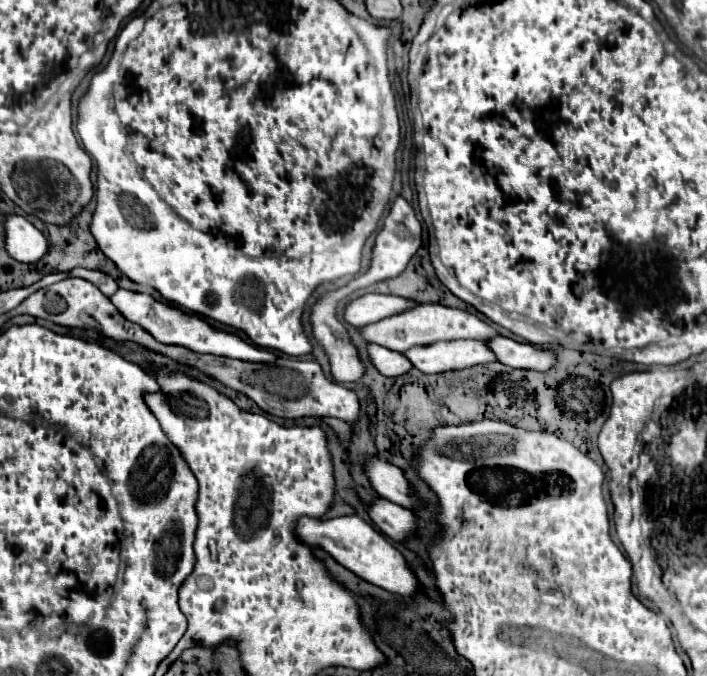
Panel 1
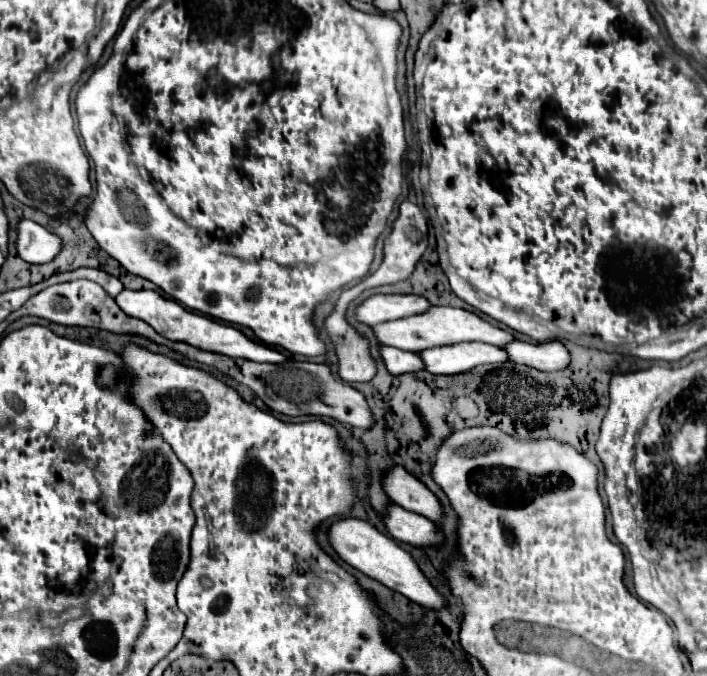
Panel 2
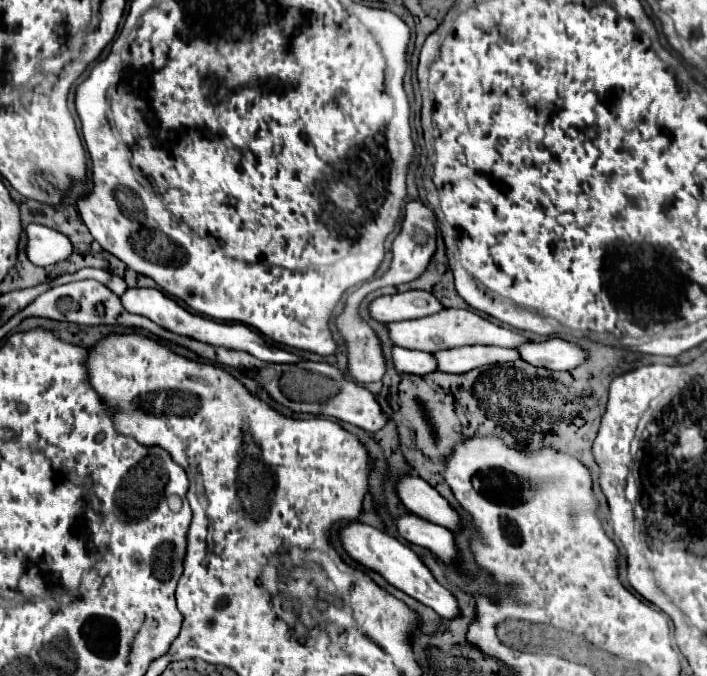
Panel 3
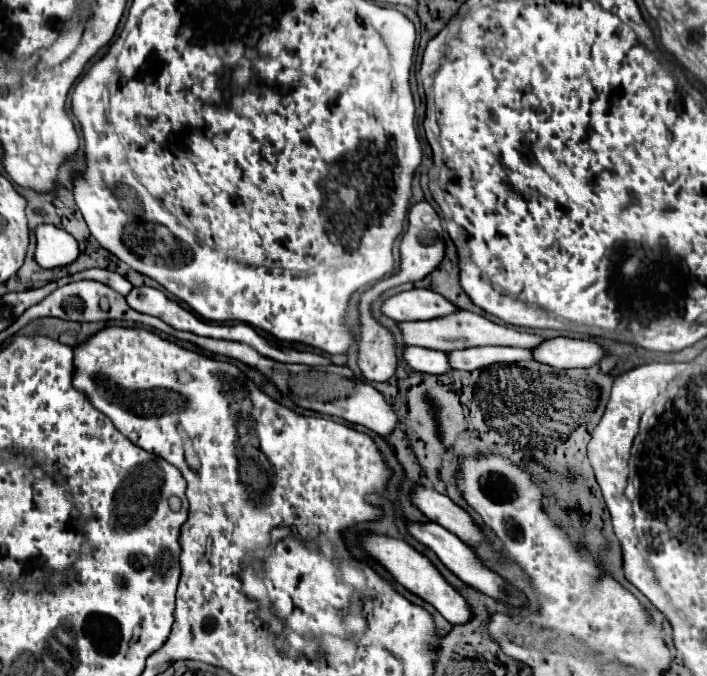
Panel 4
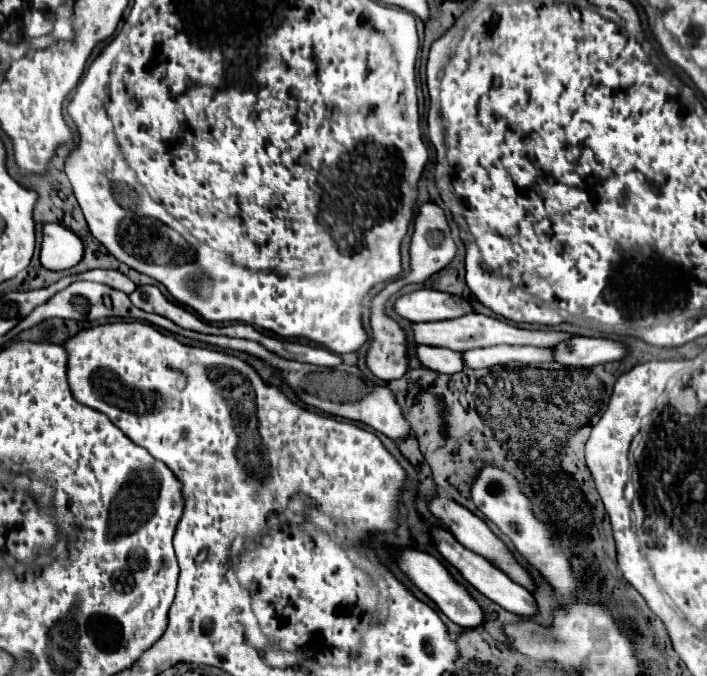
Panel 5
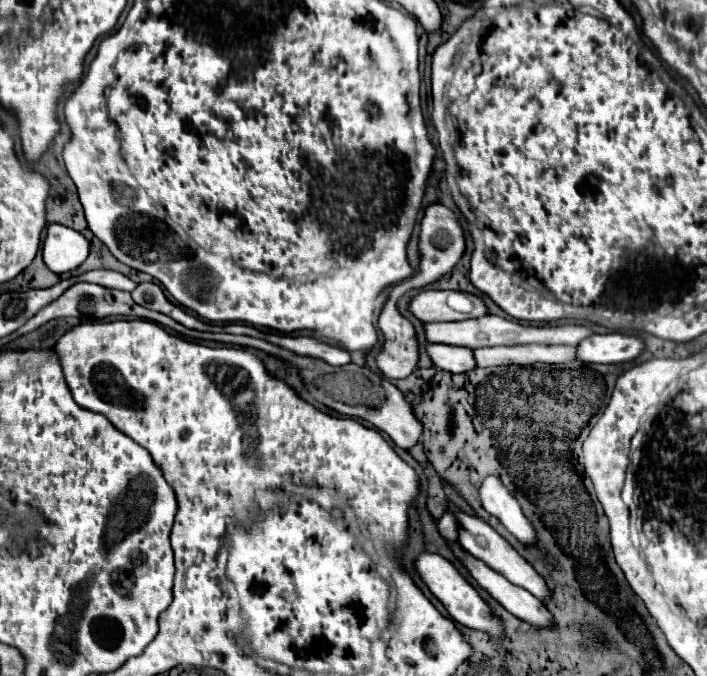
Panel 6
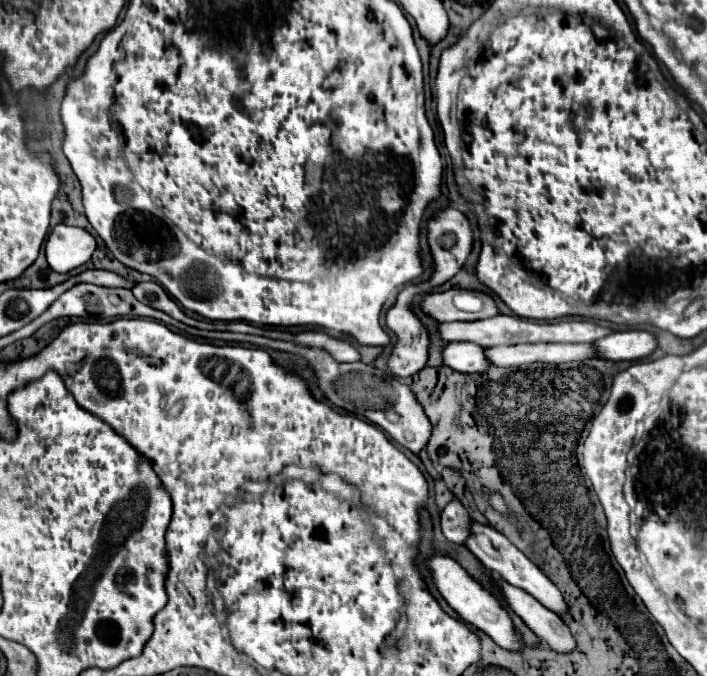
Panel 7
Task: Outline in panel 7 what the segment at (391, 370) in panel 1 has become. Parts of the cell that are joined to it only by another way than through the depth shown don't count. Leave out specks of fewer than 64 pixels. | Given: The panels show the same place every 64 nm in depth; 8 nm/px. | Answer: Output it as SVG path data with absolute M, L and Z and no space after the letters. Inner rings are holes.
M452 342L444 344L442 348L442 364L456 370L456 372L484 372L490 368L488 360L484 358L484 350L470 342Z

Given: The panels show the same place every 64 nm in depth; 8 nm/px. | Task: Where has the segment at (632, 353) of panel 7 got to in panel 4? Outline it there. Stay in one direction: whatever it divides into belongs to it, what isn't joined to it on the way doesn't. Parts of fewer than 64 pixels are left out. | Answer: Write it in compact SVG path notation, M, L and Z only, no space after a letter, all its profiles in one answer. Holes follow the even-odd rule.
M552 338L544 344L538 344L530 350L532 358L540 364L550 364L558 370L570 368L588 368L596 364L604 350L588 340L574 340L574 338Z

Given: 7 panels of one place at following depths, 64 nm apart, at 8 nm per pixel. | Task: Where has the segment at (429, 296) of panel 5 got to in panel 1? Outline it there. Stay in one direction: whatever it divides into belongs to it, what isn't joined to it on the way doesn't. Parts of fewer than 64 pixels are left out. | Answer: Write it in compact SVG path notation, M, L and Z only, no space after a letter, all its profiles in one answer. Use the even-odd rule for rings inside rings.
M364 294L346 304L344 320L356 328L382 320L386 316L404 312L416 306L416 302L400 298L400 296L386 296L386 294Z

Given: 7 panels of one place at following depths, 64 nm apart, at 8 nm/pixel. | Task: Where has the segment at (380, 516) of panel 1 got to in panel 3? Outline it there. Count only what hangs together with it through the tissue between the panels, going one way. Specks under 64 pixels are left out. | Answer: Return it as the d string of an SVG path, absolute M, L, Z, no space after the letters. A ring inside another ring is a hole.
M402 514L396 520L396 528L404 540L432 550L444 562L452 562L458 556L458 550L454 546L454 536L444 526L432 524L416 514Z

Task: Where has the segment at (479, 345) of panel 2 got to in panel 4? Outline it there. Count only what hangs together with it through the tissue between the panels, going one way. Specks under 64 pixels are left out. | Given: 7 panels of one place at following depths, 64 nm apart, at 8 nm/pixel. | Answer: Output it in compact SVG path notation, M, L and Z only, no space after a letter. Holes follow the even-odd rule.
M476 346L466 350L448 352L448 364L452 370L476 370L496 362L512 364L520 360L532 360L532 354L526 348L506 348L506 346Z

